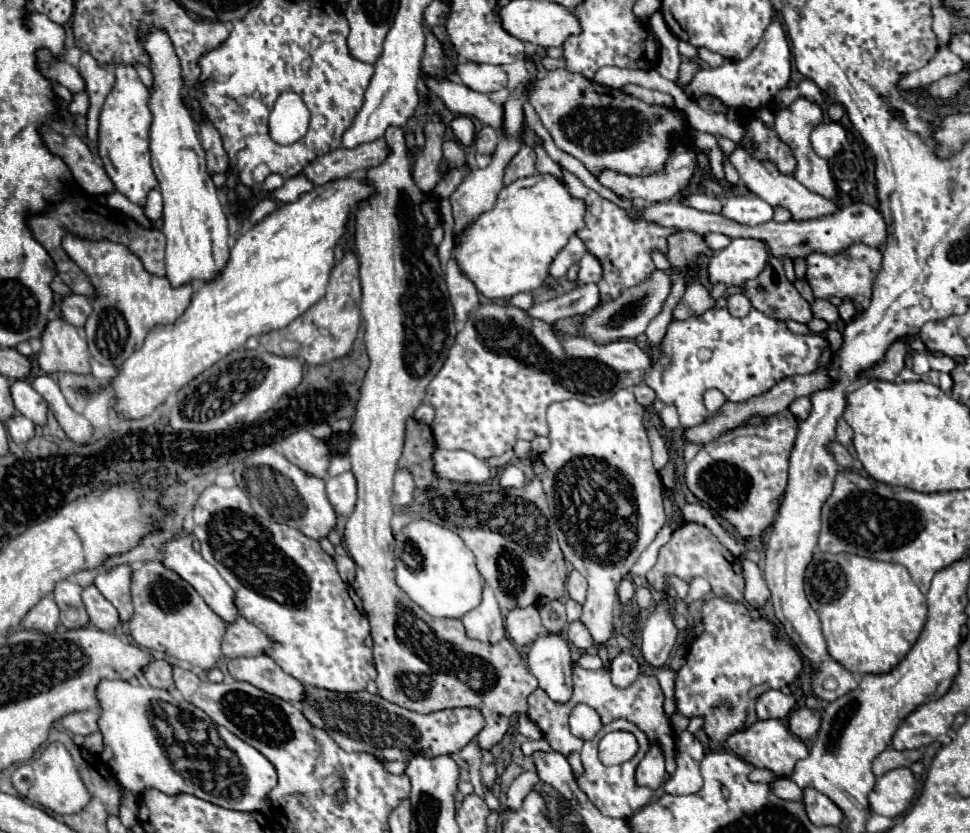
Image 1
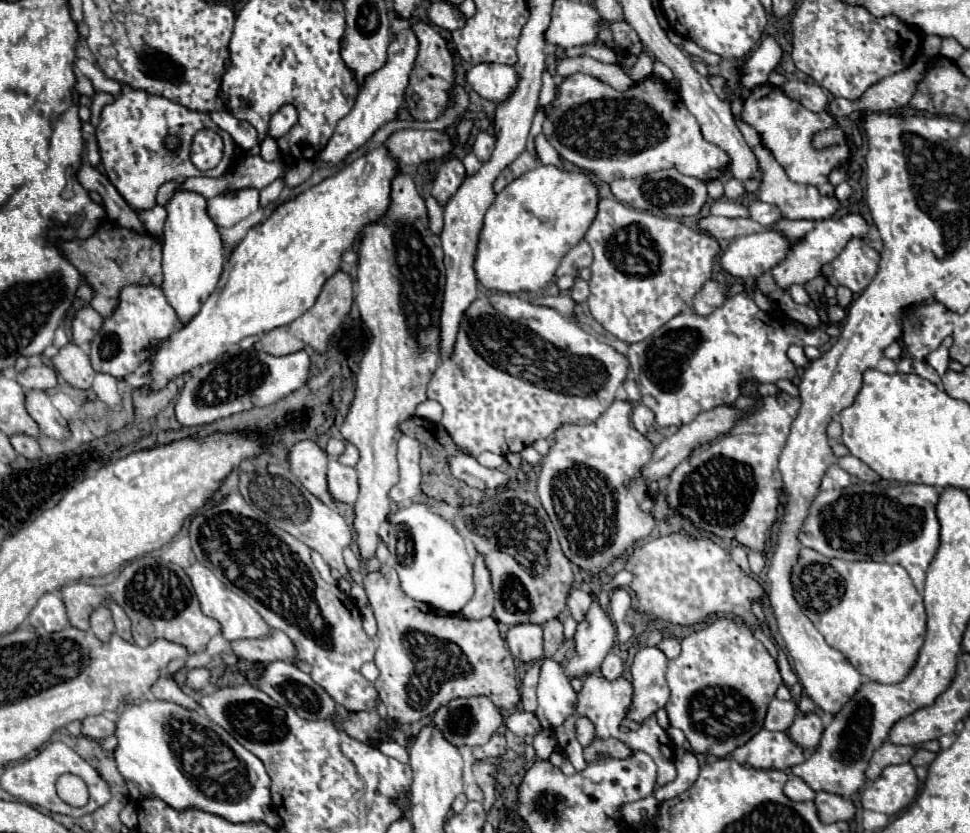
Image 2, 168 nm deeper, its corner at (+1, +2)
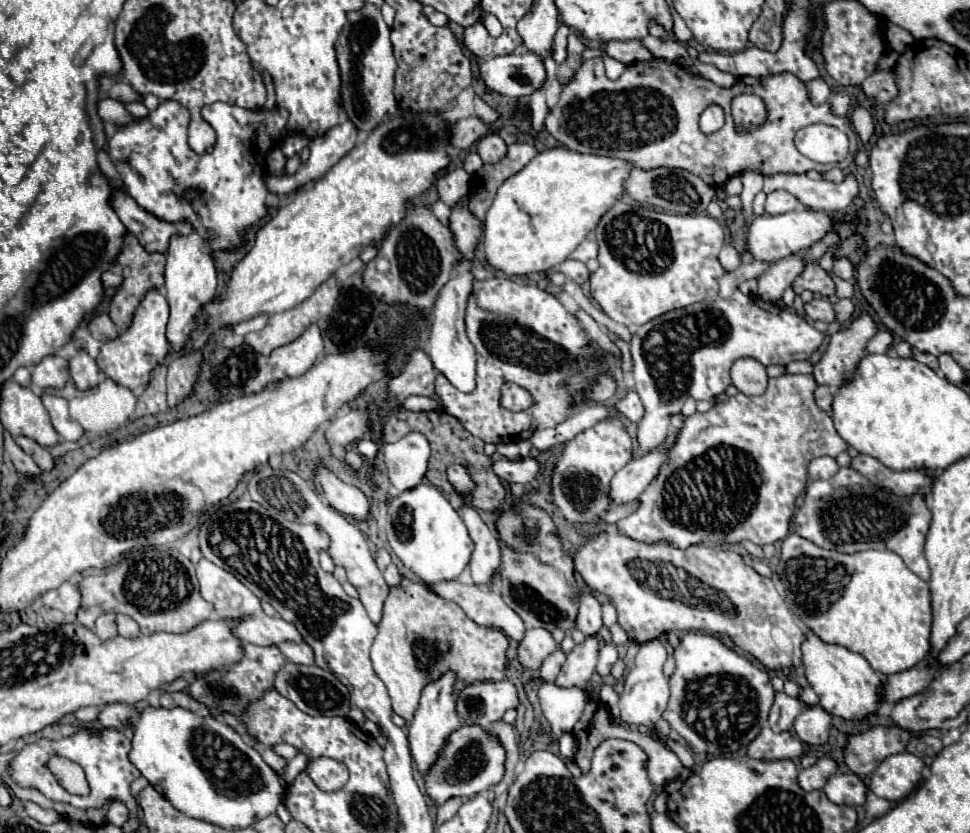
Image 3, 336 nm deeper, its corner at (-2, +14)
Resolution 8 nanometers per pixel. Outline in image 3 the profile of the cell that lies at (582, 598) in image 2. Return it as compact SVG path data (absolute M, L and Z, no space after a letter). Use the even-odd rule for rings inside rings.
M592 594L580 596L580 612L576 628L582 630L586 636L598 636L598 632L602 630L602 610Z

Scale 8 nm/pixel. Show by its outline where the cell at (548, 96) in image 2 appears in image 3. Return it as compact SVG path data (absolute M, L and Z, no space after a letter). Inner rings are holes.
M560 22L558 32L554 36L554 60L556 62L562 62L562 54L566 54L566 40L568 40L570 32L572 32L570 26L566 26L564 22Z

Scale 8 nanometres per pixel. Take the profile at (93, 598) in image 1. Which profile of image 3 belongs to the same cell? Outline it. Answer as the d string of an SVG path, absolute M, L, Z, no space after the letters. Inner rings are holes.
M102 614L94 626L94 634L100 640L112 640L116 638L116 616L114 614Z

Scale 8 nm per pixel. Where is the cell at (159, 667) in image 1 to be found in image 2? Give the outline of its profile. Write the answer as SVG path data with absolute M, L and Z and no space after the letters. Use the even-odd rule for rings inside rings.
M161 676L161 678L153 684L151 692L153 692L153 696L159 698L159 700L169 700L169 702L187 706L187 708L191 708L191 710L197 710L197 708L199 708L197 702L195 702L195 698L189 696L189 694L185 694L185 692L181 690L181 686L179 686L171 676Z

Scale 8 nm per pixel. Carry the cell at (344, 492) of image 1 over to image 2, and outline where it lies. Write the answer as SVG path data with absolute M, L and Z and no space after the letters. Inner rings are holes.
M337 462L331 464L329 476L327 476L327 486L329 486L329 494L333 496L335 502L345 502L345 504L353 504L357 500L357 474L353 468L347 466L339 466Z

